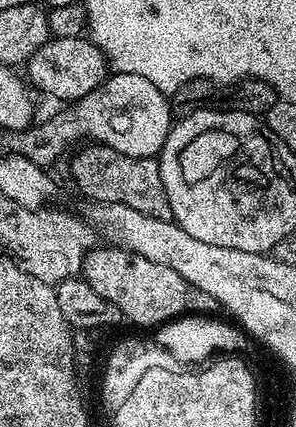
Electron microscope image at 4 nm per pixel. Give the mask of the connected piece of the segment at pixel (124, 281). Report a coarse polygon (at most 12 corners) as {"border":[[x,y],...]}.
{"border":[[97,245],[82,277],[156,329],[217,303],[170,265]]}

